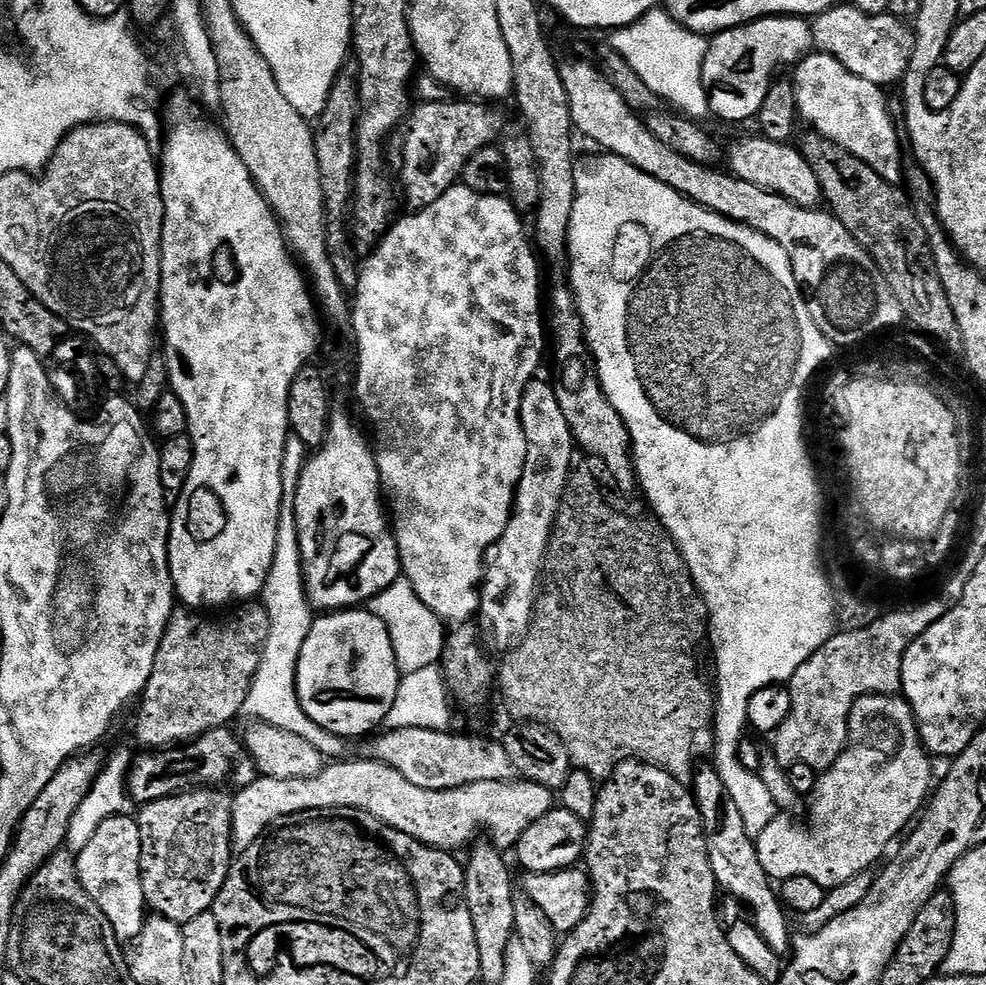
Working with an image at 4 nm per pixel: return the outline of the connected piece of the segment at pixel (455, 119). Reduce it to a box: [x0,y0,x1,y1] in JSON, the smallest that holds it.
[398,98,505,210]

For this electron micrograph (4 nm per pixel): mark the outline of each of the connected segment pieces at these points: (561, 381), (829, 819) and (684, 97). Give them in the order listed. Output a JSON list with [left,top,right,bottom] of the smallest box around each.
[[554,360,637,492],[755,695,934,890],[610,10,709,122]]

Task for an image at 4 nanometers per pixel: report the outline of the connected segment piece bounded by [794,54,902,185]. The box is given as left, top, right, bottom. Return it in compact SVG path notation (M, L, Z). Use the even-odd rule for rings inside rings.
M809 54L799 61L795 65L794 71L796 71L796 76L794 75L794 83L796 87L796 98L797 98L797 110L799 112L799 119L804 120L809 124L811 131L813 133L819 134L824 137L825 140L832 140L838 146L842 146L850 154L854 154L866 166L870 166L881 176L886 182L890 182L894 185L899 185L902 180L902 168L900 172L900 142L896 138L896 128L892 125L892 116L888 113L888 104L884 101L885 89L881 85L875 84L874 82L866 82L866 78L858 78L854 74L850 74L850 70L846 70L846 66L842 66L842 62L838 62L833 56L826 56L823 54Z

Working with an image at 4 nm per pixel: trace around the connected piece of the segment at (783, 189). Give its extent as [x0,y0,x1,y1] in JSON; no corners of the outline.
[727,134,821,208]

